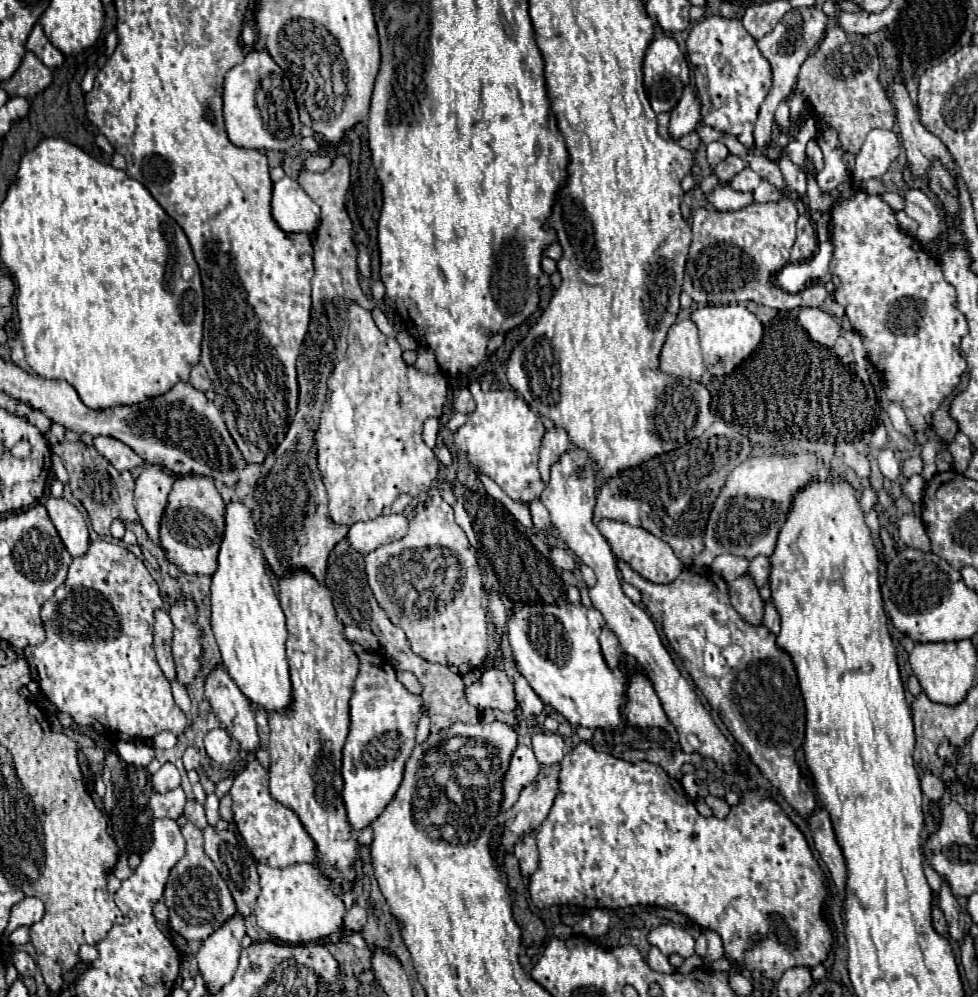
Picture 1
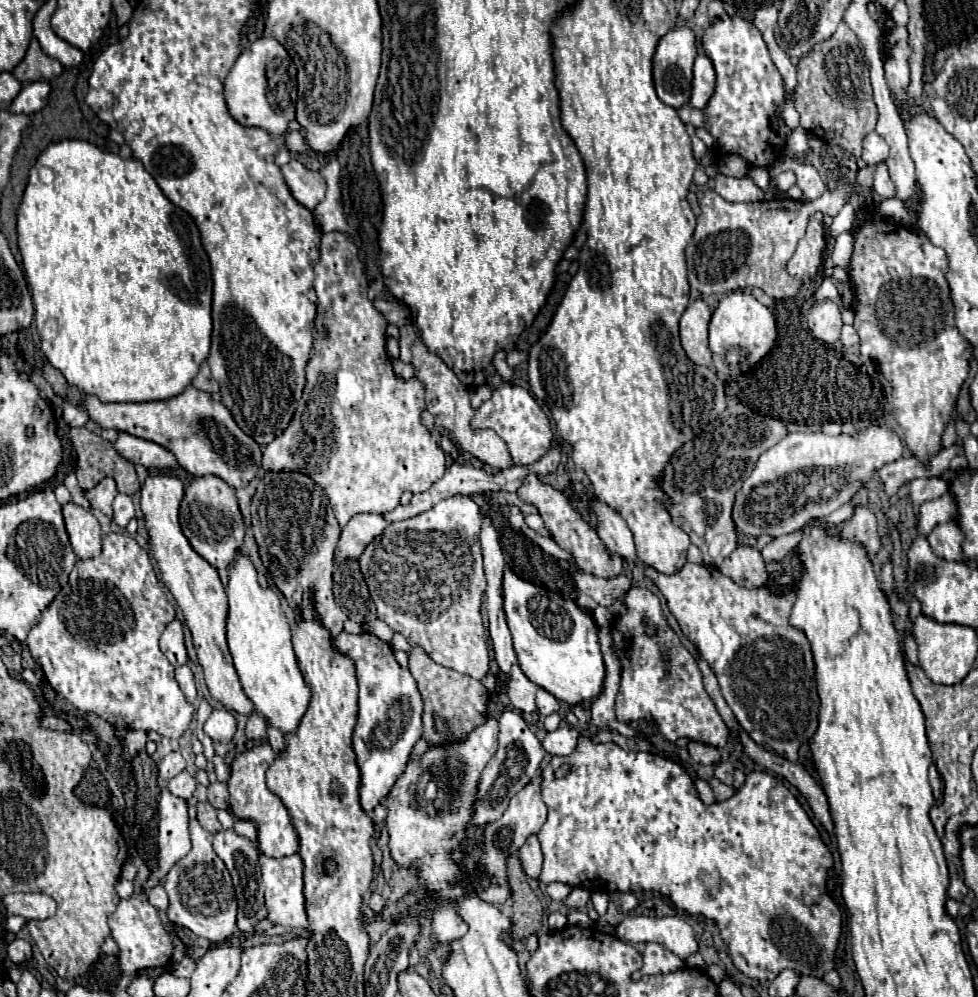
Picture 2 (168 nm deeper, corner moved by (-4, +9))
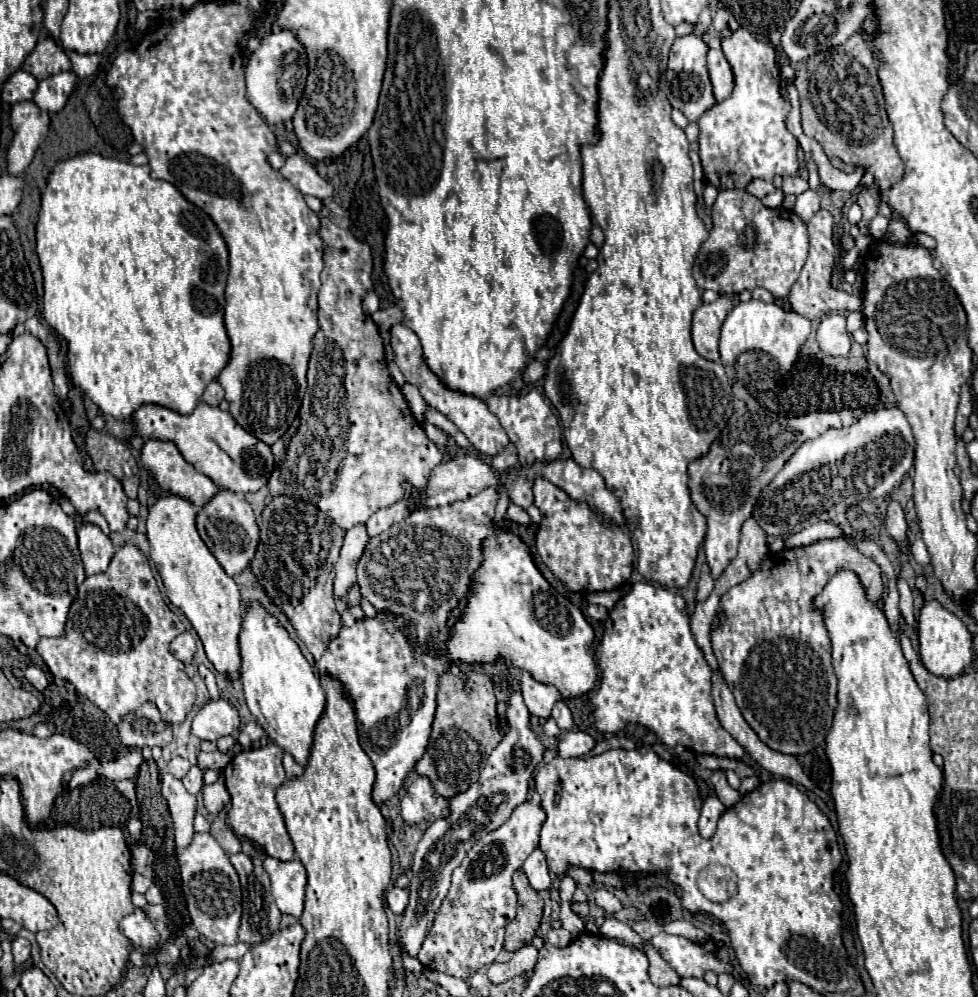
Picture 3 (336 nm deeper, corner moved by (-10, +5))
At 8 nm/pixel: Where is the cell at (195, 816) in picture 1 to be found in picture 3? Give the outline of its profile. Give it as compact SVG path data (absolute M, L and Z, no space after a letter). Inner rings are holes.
M220 812L212 826L210 826L210 834L216 838L216 842L226 850L226 854L238 854L242 852L242 844L240 838L236 838L236 834L232 832L232 828L226 824L226 814Z

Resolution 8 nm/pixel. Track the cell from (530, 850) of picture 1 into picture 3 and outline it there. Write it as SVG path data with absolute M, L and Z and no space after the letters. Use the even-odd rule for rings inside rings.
M536 848L524 862L522 872L528 876L528 882L532 884L534 890L548 890L552 880L550 880L550 872L548 872L548 864L546 864L546 856L542 854L540 848Z

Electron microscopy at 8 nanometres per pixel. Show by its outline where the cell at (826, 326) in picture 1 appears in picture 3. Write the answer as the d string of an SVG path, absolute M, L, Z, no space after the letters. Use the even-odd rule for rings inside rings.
M826 314L818 326L818 344L822 352L840 356L850 352L850 334L846 330L844 314Z

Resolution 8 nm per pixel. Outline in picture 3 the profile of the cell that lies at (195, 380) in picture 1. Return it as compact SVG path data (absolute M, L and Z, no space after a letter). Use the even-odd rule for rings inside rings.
M216 380L210 382L208 388L206 388L204 394L202 394L202 402L210 404L210 406L218 406L222 400L224 400L224 388L222 388Z

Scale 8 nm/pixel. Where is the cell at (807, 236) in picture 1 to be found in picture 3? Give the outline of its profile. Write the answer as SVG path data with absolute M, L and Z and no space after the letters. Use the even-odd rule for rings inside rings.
M820 210L814 214L814 218L806 224L808 226L808 238L810 238L810 250L808 250L808 260L798 276L798 280L794 282L790 294L788 294L788 300L790 300L790 306L794 312L806 316L808 320L818 320L820 316L828 314L828 312L834 312L834 310L860 310L860 296L852 296L848 292L842 292L838 288L834 288L830 284L830 278L832 278L832 270L834 270L834 264L836 264L836 258L840 254L838 246L834 244L834 220L832 220L832 214L828 210Z

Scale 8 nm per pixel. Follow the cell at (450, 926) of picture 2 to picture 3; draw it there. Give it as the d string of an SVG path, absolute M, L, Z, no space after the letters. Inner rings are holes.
M534 800L524 802L500 828L472 846L464 862L452 872L450 892L440 904L434 926L418 950L418 960L424 968L464 980L496 960L504 944L504 930L516 916L518 906L512 874L522 868L528 854L538 846L538 832L544 820L546 814L540 804Z

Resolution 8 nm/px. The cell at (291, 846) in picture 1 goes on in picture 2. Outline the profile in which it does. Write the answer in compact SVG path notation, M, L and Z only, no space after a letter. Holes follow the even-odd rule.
M262 742L260 746L254 746L254 748L238 754L232 764L230 778L228 778L228 790L230 790L232 814L238 820L250 820L256 824L260 852L266 856L272 856L272 858L282 858L282 856L292 856L298 852L300 838L292 824L288 808L274 792L268 790L268 786L264 782L264 774L268 770L268 766L274 762L274 758L276 758L276 754L268 742Z

